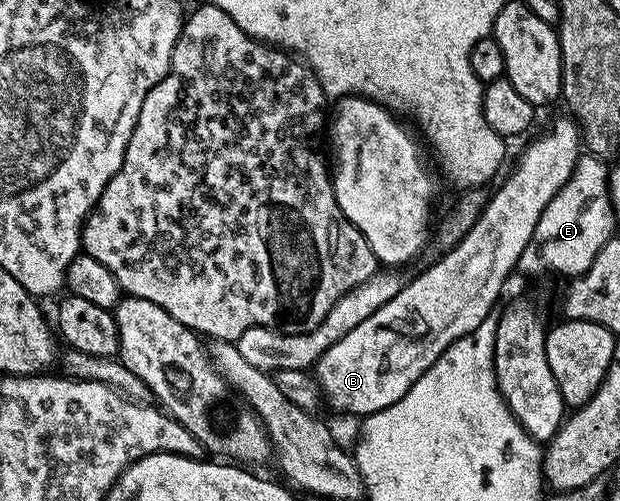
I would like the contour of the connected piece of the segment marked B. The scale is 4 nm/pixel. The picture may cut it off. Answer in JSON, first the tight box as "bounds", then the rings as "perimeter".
{"bounds":[315,116,582,416],"perimeter":[[[569,116],[555,119],[550,124],[549,131],[539,135],[522,152],[517,167],[509,174],[509,179],[493,195],[488,195],[481,215],[465,233],[463,240],[459,240],[459,244],[453,249],[444,251],[440,255],[442,258],[434,266],[427,267],[410,282],[408,279],[396,296],[387,300],[387,304],[383,304],[379,312],[367,316],[363,324],[351,328],[351,332],[347,332],[347,336],[343,336],[339,344],[331,344],[331,348],[317,361],[315,367],[315,379],[320,393],[325,402],[329,401],[331,409],[364,416],[379,412],[383,408],[391,408],[395,400],[403,400],[403,396],[407,396],[411,384],[415,384],[415,380],[419,380],[419,376],[423,376],[423,372],[427,372],[427,368],[431,368],[431,364],[435,364],[435,360],[443,356],[448,346],[455,344],[455,340],[475,332],[479,324],[491,317],[494,313],[493,305],[496,304],[509,273],[517,270],[520,253],[531,240],[540,214],[570,180],[576,162],[582,155],[581,129],[577,122]]]}

